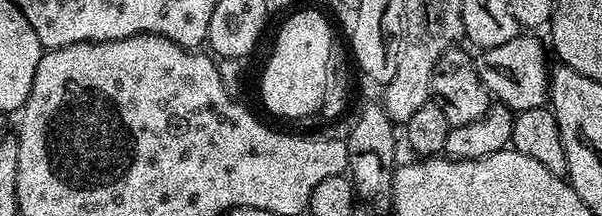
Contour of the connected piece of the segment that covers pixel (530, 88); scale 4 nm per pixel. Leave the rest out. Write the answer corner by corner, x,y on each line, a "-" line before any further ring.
519,36
508,40
508,44
477,51
474,67
491,99
515,112
547,105
550,97
551,67
546,66
548,50
545,45
543,46
534,38

